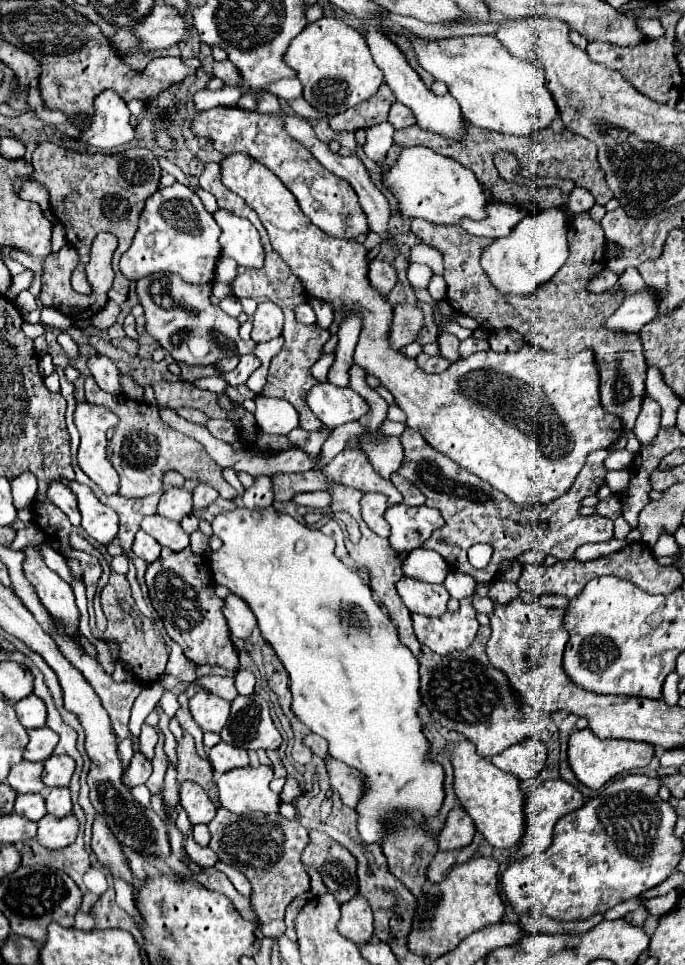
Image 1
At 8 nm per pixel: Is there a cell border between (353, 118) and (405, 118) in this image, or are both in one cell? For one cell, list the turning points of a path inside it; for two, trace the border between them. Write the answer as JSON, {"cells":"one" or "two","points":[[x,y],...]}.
{"cells":"two","points":[[388,121],[391,106],[396,101]]}

